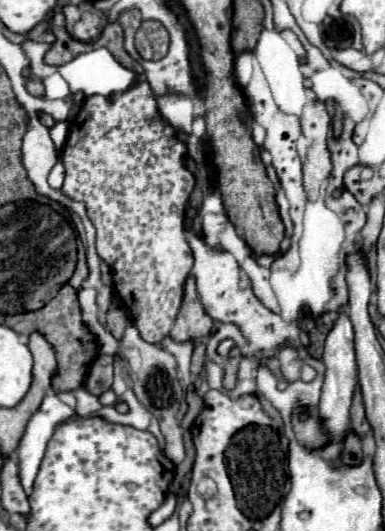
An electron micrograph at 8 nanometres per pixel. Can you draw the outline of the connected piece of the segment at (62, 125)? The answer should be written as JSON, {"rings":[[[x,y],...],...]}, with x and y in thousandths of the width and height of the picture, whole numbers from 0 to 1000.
{"rings":[[[145,228],[140,239],[130,243],[130,258],[135,258],[151,284],[161,284],[161,277],[171,269],[171,254],[177,254],[177,232],[171,228]]]}

